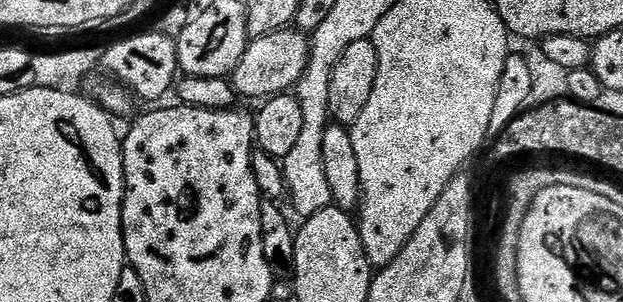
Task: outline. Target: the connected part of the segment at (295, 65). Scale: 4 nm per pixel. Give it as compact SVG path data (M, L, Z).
M293 27L280 29L271 35L252 38L248 47L243 51L243 59L239 59L231 75L233 89L238 98L268 99L276 97L278 93L290 92L307 71L310 42L310 38L304 32Z

